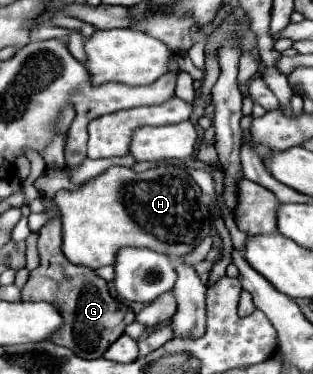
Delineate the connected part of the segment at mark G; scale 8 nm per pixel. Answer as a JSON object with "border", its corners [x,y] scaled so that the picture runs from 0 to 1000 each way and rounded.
{"border":[[[173,543],[160,559],[173,564],[173,586],[128,612],[121,644],[134,709],[102,725],[96,751],[77,762],[70,805],[147,805],[192,826],[192,837],[204,842],[204,874],[166,901],[179,922],[230,933],[249,955],[326,955],[332,939],[396,890],[403,869],[428,858],[435,842],[409,816],[377,816],[383,805],[351,789],[345,757],[313,741],[300,719],[281,719],[275,709],[230,709],[204,687],[192,666],[192,564]]]}

